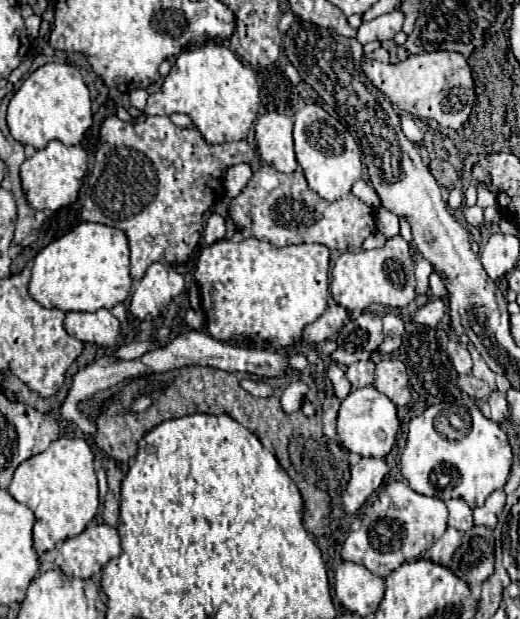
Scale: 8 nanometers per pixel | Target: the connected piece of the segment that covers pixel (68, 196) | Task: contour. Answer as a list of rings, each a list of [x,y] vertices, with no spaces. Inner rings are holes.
[[[52,140],[44,150],[38,150],[20,166],[20,180],[26,202],[34,210],[60,210],[78,198],[78,190],[88,172],[88,154],[82,146],[66,146]]]

